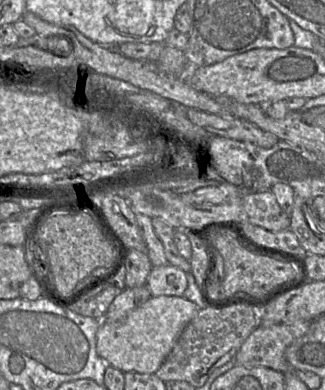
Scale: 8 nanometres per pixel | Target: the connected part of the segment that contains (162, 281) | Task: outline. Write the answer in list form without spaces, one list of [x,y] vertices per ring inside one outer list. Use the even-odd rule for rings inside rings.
[[[170,264],[153,267],[146,286],[151,296],[183,296],[187,289],[186,273]]]

